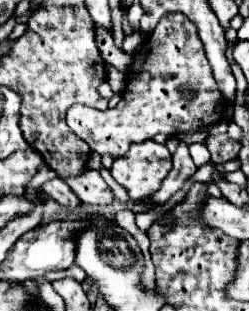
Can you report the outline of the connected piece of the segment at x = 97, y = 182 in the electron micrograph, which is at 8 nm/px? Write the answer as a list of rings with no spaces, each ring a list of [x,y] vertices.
[[[87,168],[83,174],[67,178],[65,182],[79,196],[83,204],[93,204],[93,206],[111,206],[113,204],[113,192],[97,170]]]

